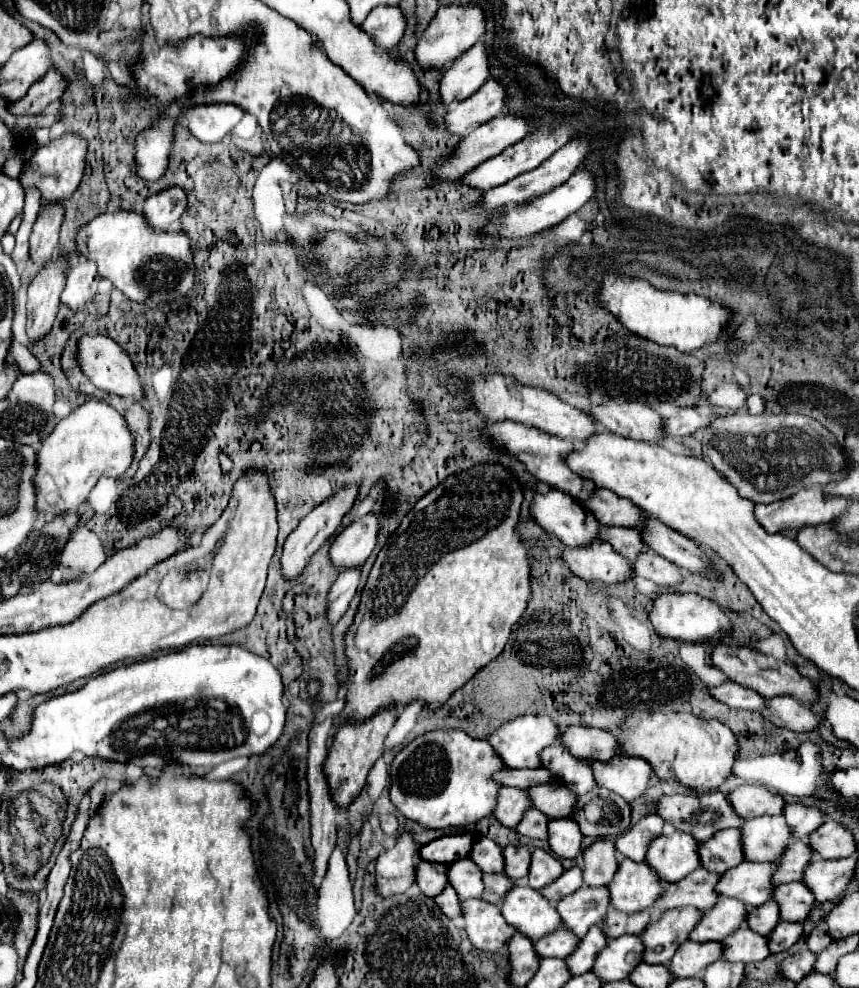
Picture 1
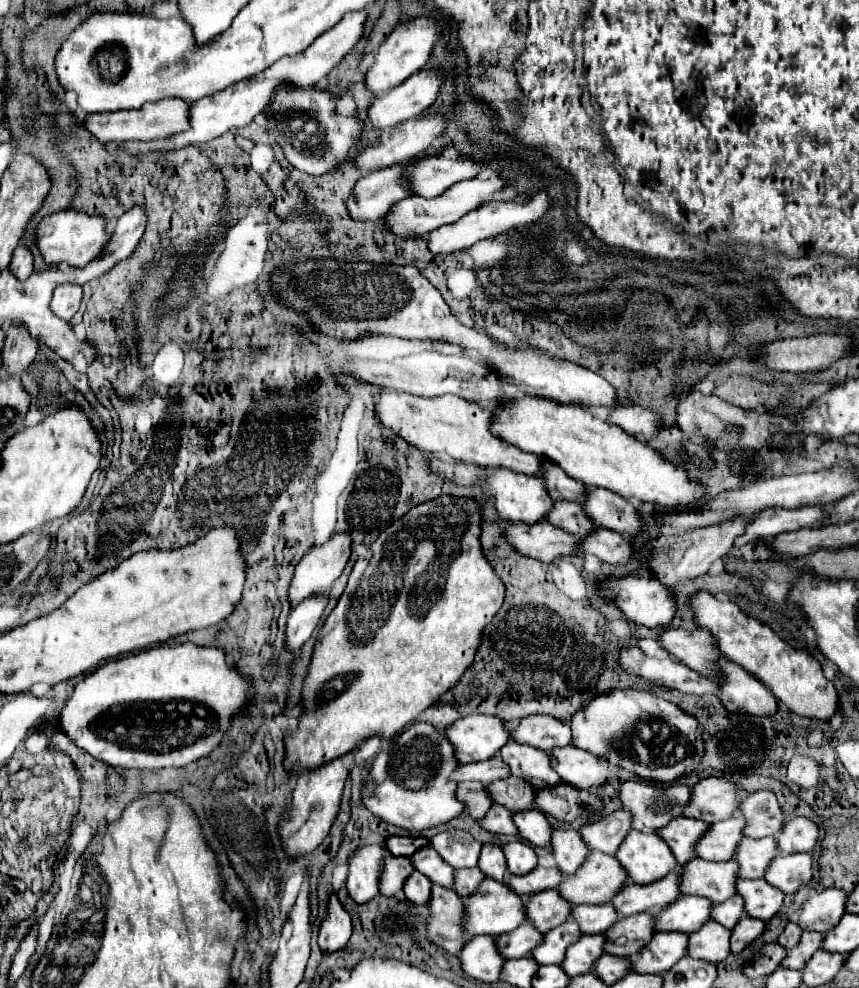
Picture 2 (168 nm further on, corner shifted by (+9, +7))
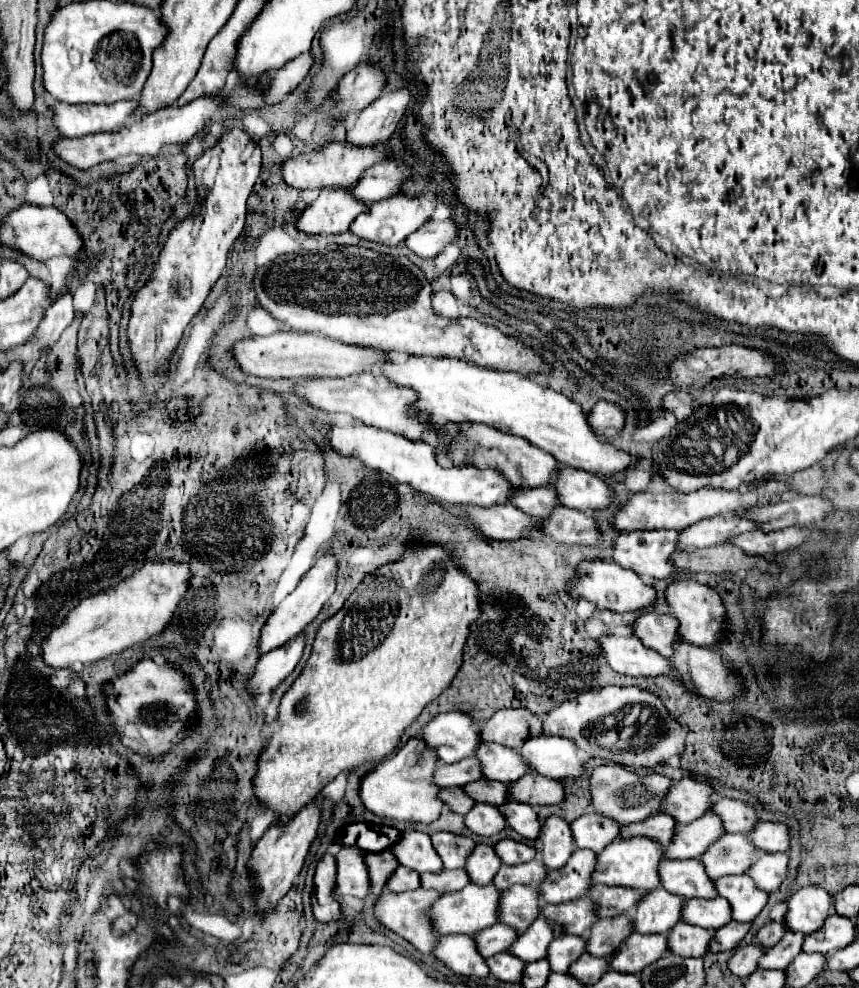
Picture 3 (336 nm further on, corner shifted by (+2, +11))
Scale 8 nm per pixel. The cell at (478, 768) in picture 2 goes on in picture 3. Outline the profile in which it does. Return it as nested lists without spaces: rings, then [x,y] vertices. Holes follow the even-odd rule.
[[[463,758],[455,764],[439,764],[433,780],[439,788],[451,788],[451,786],[465,786],[467,782],[475,782],[481,778],[481,766],[477,758]]]

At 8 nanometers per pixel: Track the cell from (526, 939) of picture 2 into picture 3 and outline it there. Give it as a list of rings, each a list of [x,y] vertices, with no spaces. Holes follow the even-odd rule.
[[[505,924],[489,926],[487,930],[481,930],[479,934],[473,936],[475,946],[477,946],[479,954],[483,954],[483,958],[495,956],[497,952],[505,952],[515,938],[517,938],[517,932]]]

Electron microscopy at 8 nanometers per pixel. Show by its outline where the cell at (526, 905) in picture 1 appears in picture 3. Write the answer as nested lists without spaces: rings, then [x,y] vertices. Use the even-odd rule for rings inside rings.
[[[469,884],[459,892],[441,894],[441,898],[437,902],[433,902],[433,906],[429,910],[431,926],[439,936],[447,936],[447,934],[469,934],[469,936],[473,936],[479,930],[493,926],[497,922],[499,898],[501,898],[501,892],[491,884],[487,884],[487,886]]]

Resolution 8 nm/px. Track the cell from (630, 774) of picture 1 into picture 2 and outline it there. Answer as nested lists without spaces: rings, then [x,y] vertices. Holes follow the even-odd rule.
[[[576,746],[554,748],[552,766],[566,784],[594,790],[608,784],[608,760]]]

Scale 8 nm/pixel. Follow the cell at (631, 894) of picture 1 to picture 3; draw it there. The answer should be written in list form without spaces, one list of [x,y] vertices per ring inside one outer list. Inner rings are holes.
[[[577,848],[563,868],[551,870],[547,874],[547,882],[539,884],[539,896],[547,904],[561,904],[585,896],[595,870],[595,858],[597,856],[591,850]]]

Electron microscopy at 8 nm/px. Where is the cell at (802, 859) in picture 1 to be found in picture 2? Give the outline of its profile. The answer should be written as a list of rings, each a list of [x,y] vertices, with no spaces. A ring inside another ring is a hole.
[[[774,836],[744,838],[736,854],[736,860],[740,864],[740,878],[764,878],[776,854],[778,854],[778,842]]]

